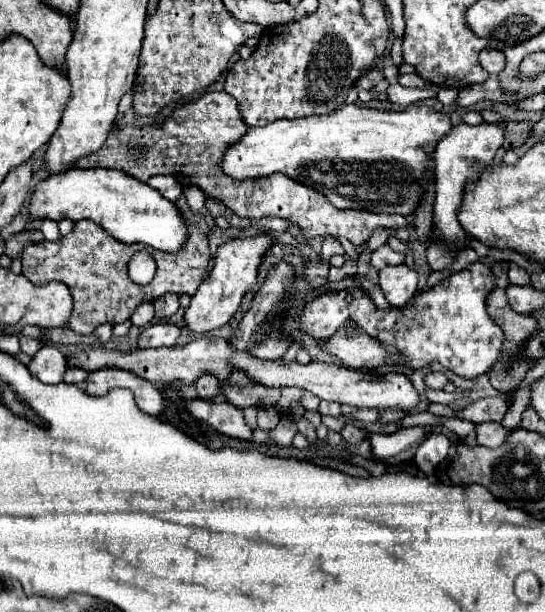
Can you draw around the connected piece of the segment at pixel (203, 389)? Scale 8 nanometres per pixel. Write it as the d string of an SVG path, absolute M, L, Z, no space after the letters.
M204 375L202 379L198 379L196 383L196 391L198 391L198 399L214 399L220 395L220 389L218 389L218 383L214 383L214 377L212 375Z

